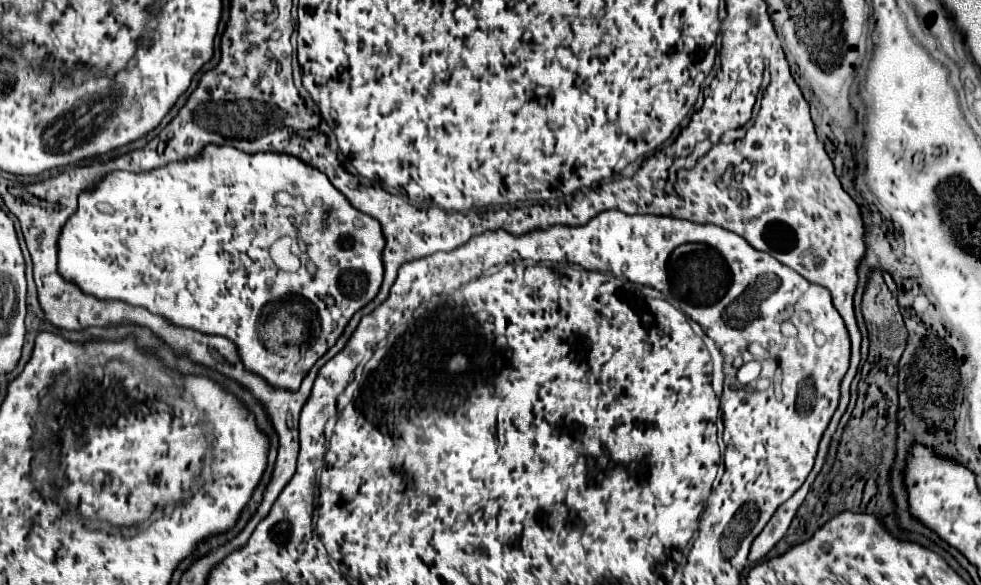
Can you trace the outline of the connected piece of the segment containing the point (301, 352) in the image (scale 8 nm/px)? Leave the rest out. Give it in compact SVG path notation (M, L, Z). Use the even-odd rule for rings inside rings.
M209 144L197 156L175 160L157 170L141 174L113 170L91 190L83 190L75 216L61 228L57 266L63 280L79 286L83 294L97 300L125 300L129 306L163 316L173 326L191 328L207 336L229 338L233 334L229 340L235 344L247 372L261 376L277 388L297 392L313 364L335 346L355 312L377 296L385 272L383 248L385 236L381 224L353 208L327 176L311 164L291 154L247 154L231 146ZM279 190L303 196L309 208L309 214L299 222L299 234L307 244L307 254L301 254L301 258L317 266L315 274L309 274L305 266L295 274L283 272L269 262L271 242L279 240L285 232L295 234L291 220L297 220L291 208L273 202ZM255 336L259 336L263 348L255 348Z

